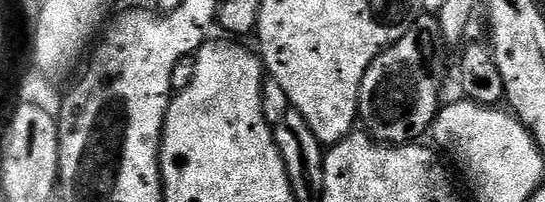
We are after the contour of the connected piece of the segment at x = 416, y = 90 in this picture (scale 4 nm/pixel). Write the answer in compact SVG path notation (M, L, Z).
M423 16L405 36L392 44L368 68L358 93L358 117L365 133L383 143L405 146L419 141L438 115L442 81L446 78L448 47L437 17Z

